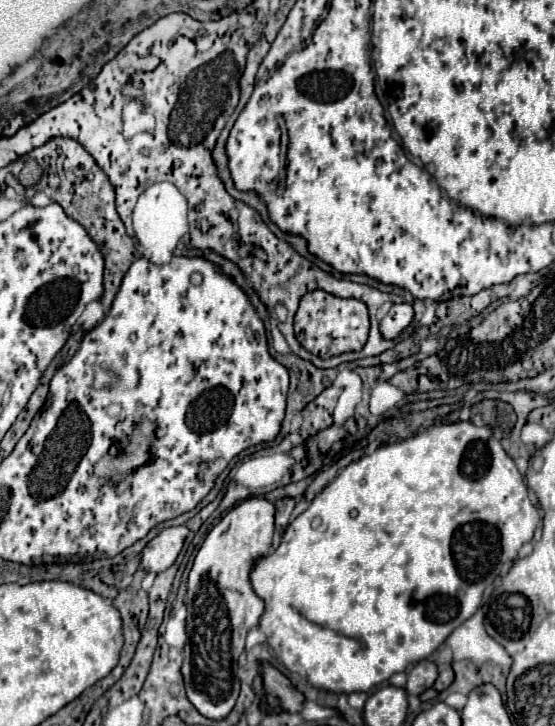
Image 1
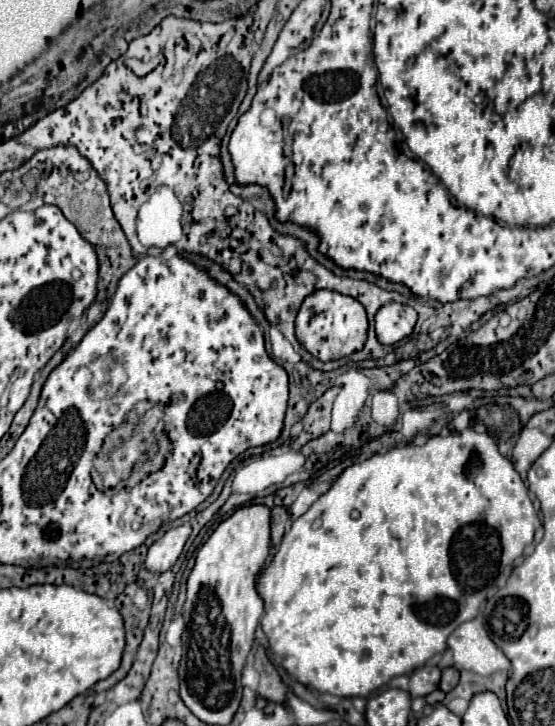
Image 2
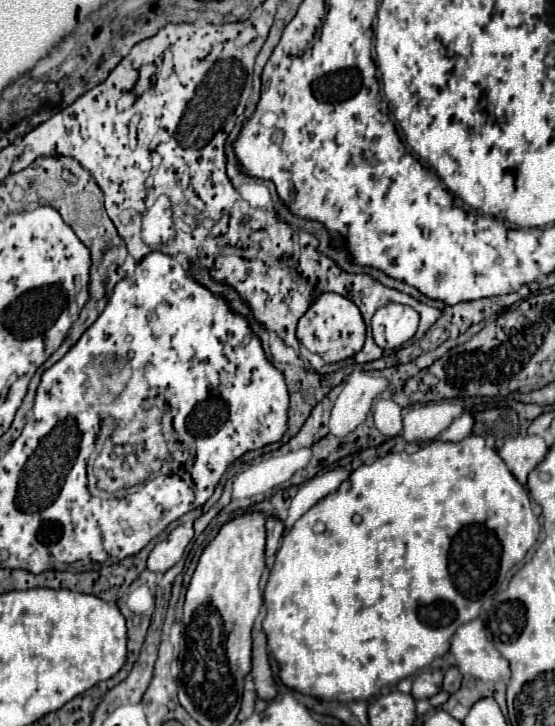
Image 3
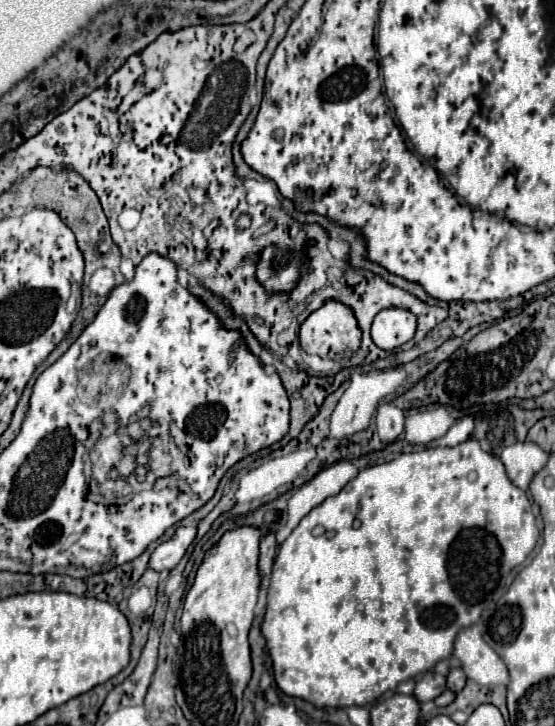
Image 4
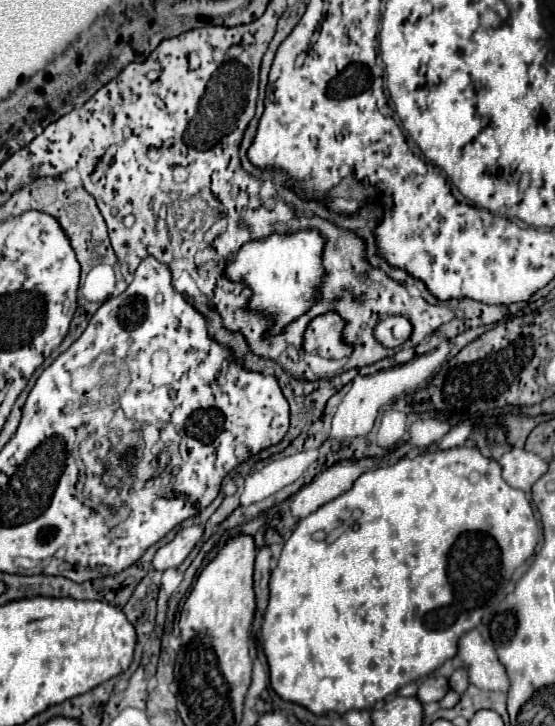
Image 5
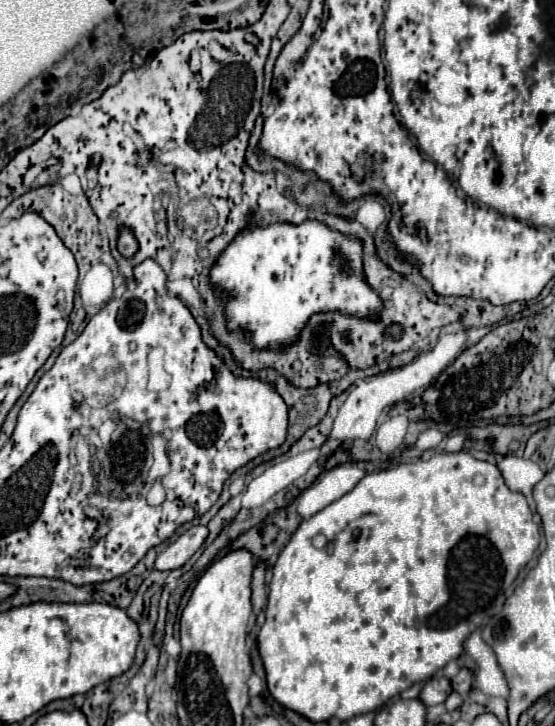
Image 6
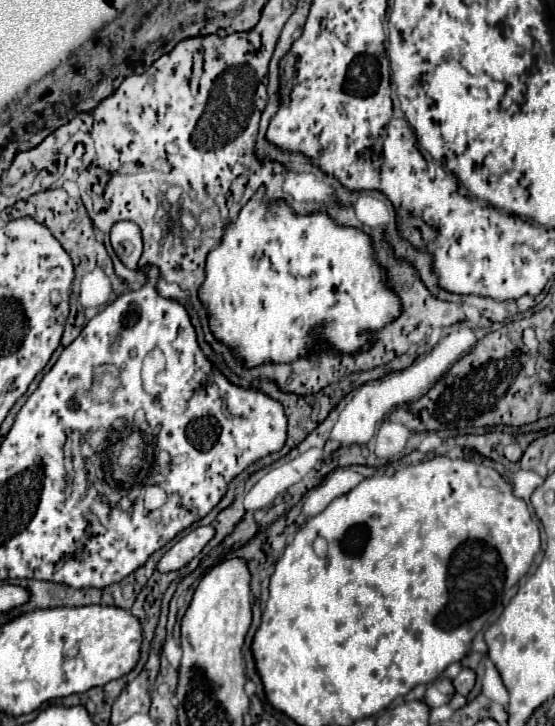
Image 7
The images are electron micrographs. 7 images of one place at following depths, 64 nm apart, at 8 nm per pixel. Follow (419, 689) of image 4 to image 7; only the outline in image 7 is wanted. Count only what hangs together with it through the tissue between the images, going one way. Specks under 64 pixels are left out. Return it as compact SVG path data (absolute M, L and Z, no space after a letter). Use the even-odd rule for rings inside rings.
M440 676L438 680L434 680L432 684L426 686L426 698L424 698L424 702L426 702L430 708L438 708L438 706L448 704L452 696L454 696L454 686L452 686L452 682L450 682L446 676Z

